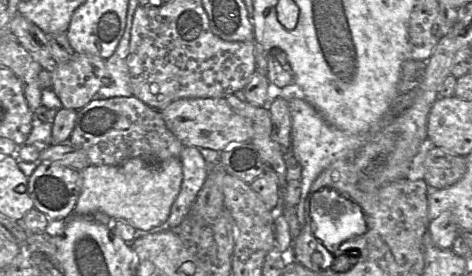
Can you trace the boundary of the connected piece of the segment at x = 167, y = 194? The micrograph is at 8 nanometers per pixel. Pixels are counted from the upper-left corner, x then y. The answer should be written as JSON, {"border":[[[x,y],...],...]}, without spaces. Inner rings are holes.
{"border":[[[135,157],[118,165],[91,164],[80,174],[81,192],[73,215],[91,217],[101,211],[112,219],[126,219],[138,230],[149,231],[168,220],[172,204],[181,189],[183,166],[180,158],[151,162]]]}

